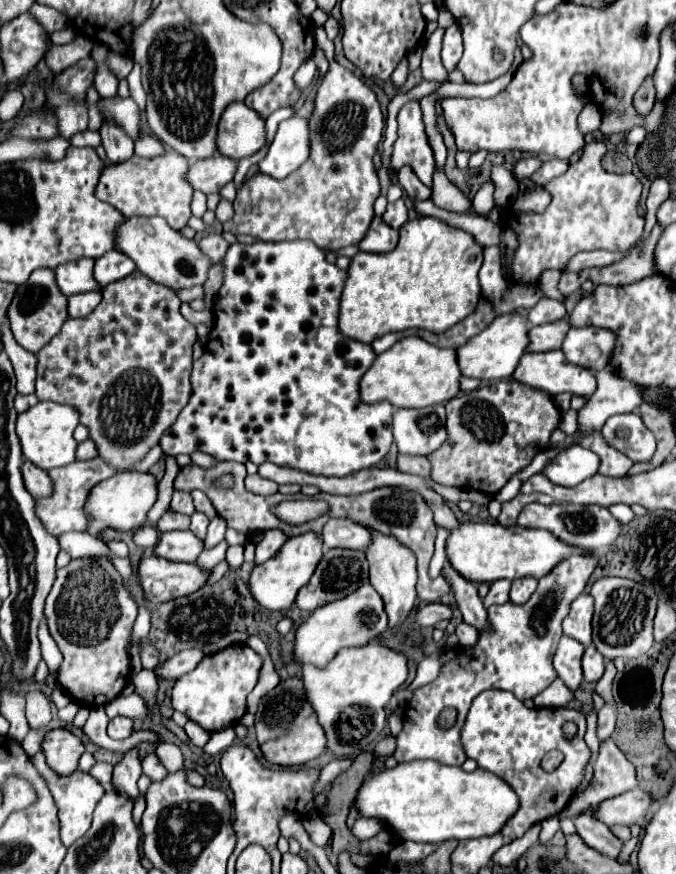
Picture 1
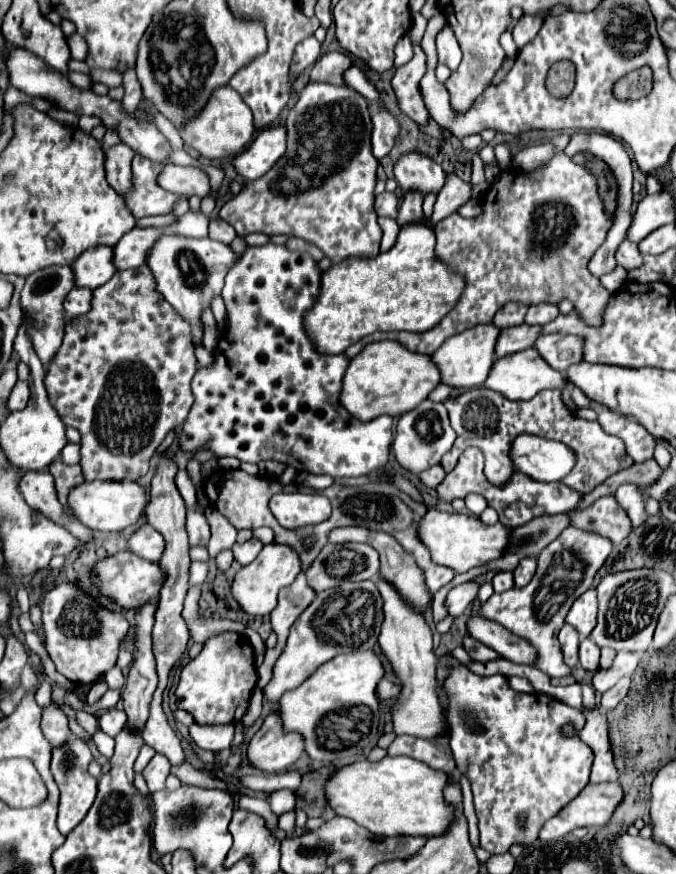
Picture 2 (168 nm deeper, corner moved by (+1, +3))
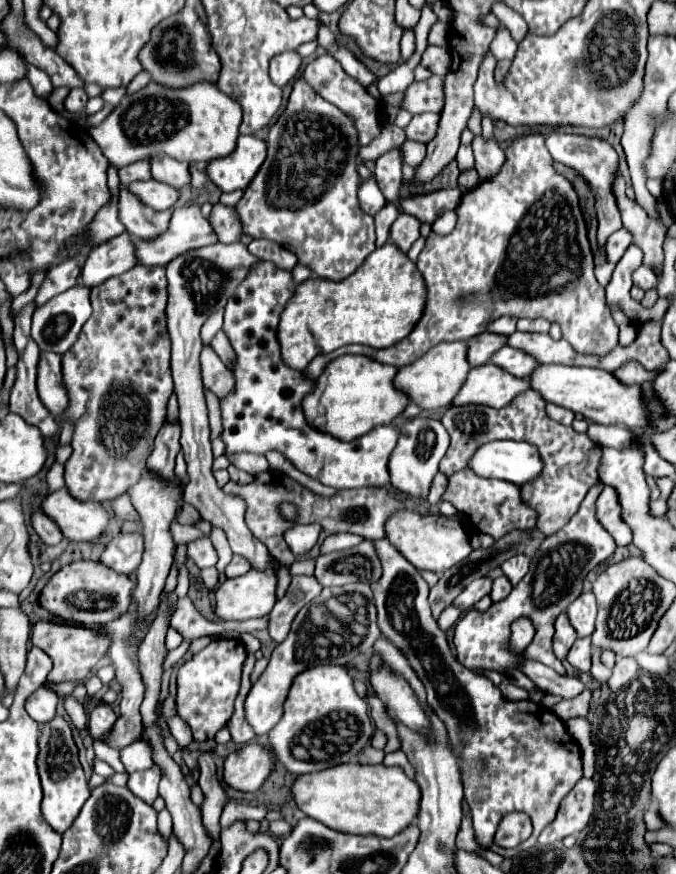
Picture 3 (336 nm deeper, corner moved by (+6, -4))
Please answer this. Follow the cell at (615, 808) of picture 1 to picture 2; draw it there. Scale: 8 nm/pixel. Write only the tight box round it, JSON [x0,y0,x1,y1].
[539,784,625,843]

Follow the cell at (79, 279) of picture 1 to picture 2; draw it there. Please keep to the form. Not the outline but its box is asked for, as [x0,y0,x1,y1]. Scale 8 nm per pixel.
[71,248,115,288]

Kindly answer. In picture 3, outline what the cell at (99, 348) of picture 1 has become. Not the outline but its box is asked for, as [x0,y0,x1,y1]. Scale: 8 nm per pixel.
[62,265,174,503]

